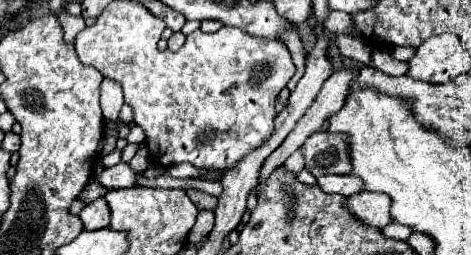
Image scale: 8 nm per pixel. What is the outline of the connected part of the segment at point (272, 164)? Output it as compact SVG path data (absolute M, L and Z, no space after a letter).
M342 69L342 71L338 71L338 73L332 73L326 81L324 81L324 85L322 85L322 89L320 89L320 93L316 95L316 99L314 99L314 103L306 109L306 113L302 115L302 119L294 125L294 129L288 133L288 137L278 145L278 149L274 151L274 153L270 153L268 157L266 157L266 161L264 161L264 165L262 165L262 169L260 169L260 177L258 177L258 185L254 187L254 193L258 195L260 191L262 191L262 187L264 187L264 183L266 183L266 179L270 177L270 173L274 171L274 169L278 169L278 167L282 167L284 165L284 161L312 135L312 133L316 133L316 131L320 131L320 127L322 127L322 123L332 115L332 113L336 113L336 111L340 111L342 109L342 105L344 105L344 101L346 101L346 95L348 95L348 89L350 89L350 79L352 77L356 77L354 75L354 69Z

